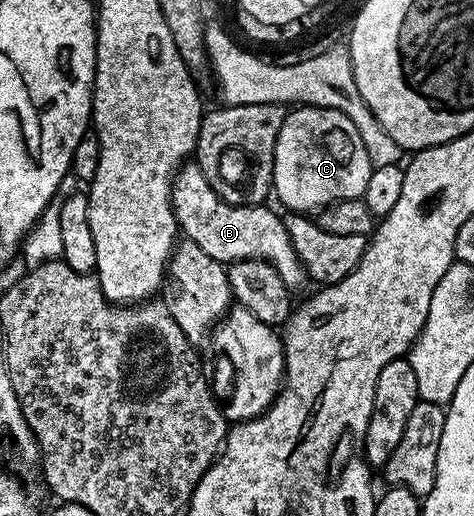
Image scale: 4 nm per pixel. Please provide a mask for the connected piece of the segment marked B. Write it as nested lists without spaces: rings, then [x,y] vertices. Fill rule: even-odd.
[[[186,162],[178,168],[173,176],[171,190],[171,206],[177,219],[177,227],[184,239],[195,242],[211,258],[220,264],[231,265],[237,260],[266,260],[273,264],[288,286],[290,293],[298,294],[305,287],[310,287],[311,281],[305,268],[291,246],[291,240],[285,229],[284,219],[269,209],[269,206],[252,204],[228,204],[215,194],[211,182],[207,182],[207,174],[195,162]]]

